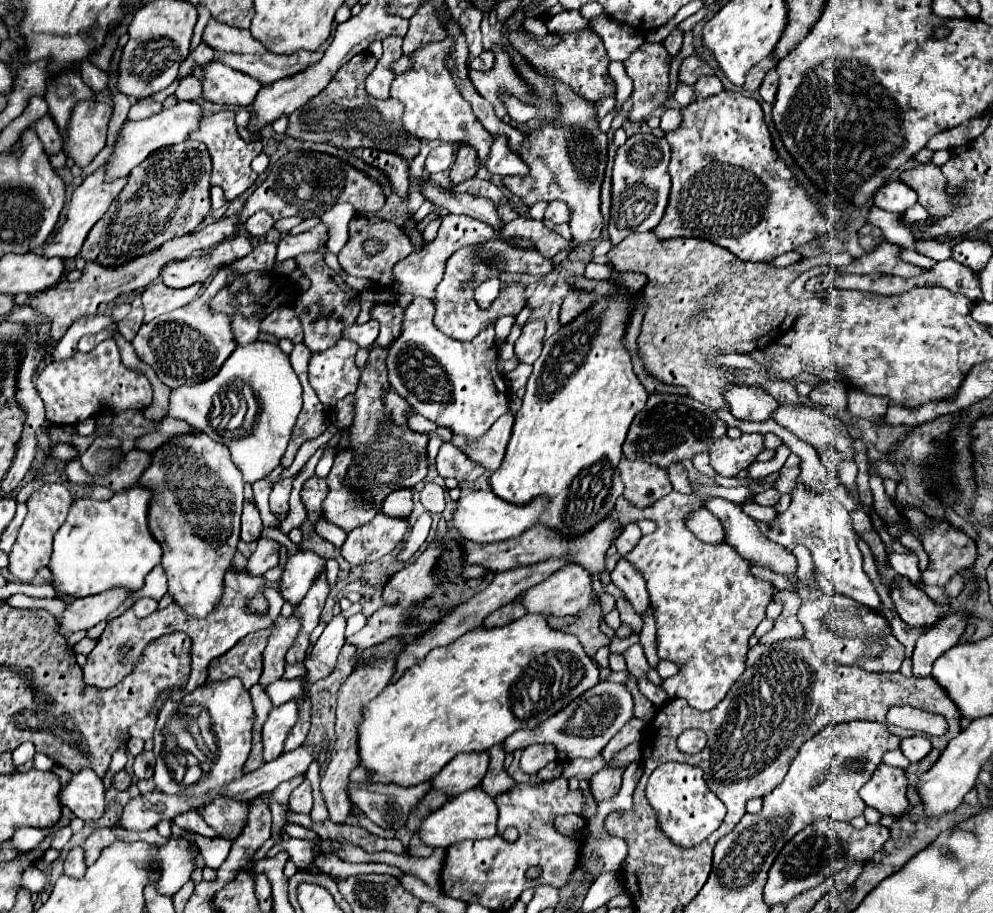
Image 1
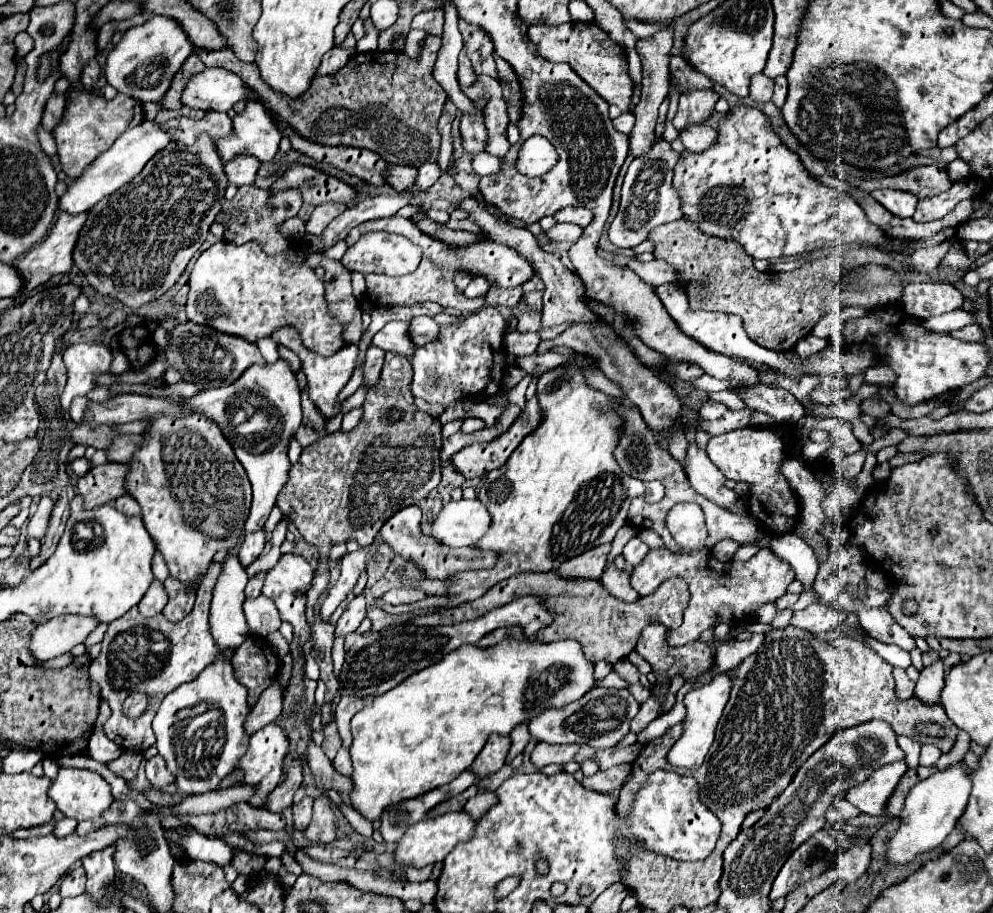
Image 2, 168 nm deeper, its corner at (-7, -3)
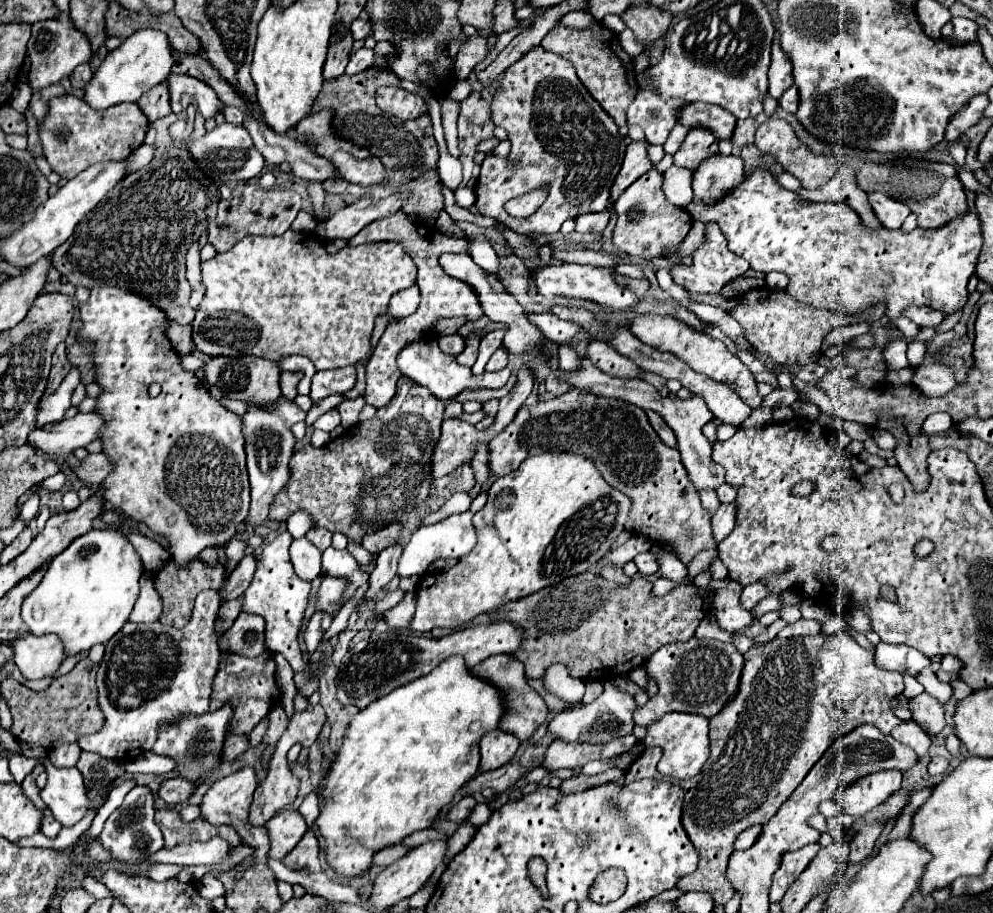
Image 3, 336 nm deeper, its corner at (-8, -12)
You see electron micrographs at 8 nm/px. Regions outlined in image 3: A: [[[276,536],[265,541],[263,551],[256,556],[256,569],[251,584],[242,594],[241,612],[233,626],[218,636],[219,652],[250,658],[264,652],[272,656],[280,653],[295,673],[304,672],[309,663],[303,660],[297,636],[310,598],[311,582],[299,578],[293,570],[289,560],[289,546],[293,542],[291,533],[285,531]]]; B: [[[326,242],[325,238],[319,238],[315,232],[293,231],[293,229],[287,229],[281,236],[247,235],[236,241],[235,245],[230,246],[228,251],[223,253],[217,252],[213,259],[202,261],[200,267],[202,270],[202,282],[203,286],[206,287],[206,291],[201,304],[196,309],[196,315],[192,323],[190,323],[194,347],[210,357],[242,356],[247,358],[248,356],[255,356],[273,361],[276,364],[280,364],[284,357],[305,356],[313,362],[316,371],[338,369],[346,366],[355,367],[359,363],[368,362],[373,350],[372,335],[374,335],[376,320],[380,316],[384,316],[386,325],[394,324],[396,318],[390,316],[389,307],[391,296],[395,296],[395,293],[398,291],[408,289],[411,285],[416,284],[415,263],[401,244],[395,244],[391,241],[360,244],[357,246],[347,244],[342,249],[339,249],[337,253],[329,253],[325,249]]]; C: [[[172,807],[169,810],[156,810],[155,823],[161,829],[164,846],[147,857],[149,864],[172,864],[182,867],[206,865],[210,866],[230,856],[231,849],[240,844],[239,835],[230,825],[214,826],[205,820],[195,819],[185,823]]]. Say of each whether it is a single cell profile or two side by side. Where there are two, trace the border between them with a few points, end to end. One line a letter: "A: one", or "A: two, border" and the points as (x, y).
A: two, border (241, 612), (258, 615), (263, 620), (263, 645), (266, 651)
B: one
C: two, border (164, 847), (171, 847), (179, 842), (206, 841), (214, 836), (220, 836), (231, 848)

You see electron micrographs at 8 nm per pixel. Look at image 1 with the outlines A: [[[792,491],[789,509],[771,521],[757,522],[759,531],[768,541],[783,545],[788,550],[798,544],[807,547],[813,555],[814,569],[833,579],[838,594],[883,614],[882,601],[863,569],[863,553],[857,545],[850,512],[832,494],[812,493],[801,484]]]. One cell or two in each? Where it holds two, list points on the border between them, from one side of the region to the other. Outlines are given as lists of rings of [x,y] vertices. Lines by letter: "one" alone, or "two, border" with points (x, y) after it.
A: one

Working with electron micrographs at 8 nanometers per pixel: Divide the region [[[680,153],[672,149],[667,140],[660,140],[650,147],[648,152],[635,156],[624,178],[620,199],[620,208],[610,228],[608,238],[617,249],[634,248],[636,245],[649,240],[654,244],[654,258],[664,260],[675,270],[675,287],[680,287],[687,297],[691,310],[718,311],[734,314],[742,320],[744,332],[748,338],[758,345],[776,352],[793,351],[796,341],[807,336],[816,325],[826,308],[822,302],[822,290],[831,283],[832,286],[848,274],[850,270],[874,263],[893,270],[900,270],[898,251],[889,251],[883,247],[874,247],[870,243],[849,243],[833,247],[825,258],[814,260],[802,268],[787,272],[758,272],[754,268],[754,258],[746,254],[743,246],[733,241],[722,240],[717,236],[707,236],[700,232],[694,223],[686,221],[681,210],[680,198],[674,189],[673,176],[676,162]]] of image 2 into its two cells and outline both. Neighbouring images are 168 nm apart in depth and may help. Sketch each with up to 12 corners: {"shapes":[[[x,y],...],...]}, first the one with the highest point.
{"shapes":[[[662,139],[632,160],[607,233],[632,249],[683,218],[680,153]],[[681,218],[649,232],[691,310],[734,314],[758,345],[793,351],[822,290],[898,251],[833,247],[758,272],[743,246]]]}

